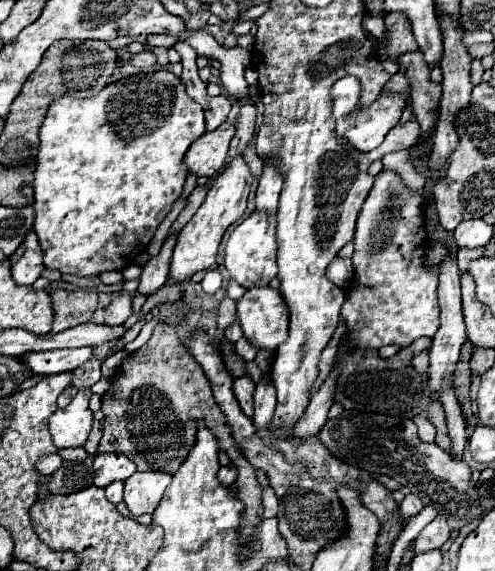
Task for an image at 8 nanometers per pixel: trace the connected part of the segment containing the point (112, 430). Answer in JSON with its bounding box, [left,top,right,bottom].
[98,322,262,538]

